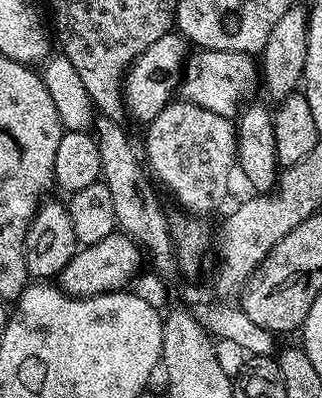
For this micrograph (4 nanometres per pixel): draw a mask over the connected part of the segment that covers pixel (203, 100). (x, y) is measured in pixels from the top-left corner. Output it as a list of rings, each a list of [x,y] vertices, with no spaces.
[[[201,50],[197,63],[186,65],[179,82],[179,94],[186,102],[207,108],[219,116],[233,120],[240,115],[249,98],[259,90],[259,62],[254,55],[226,50]]]

